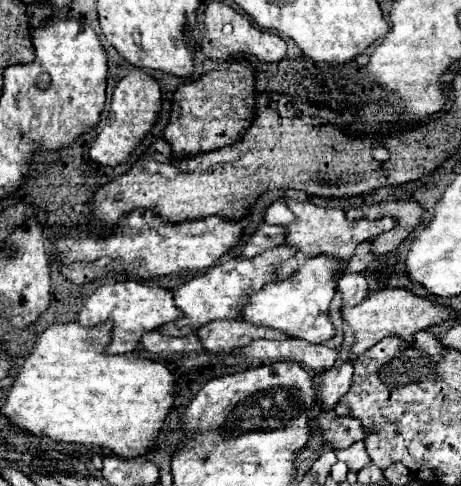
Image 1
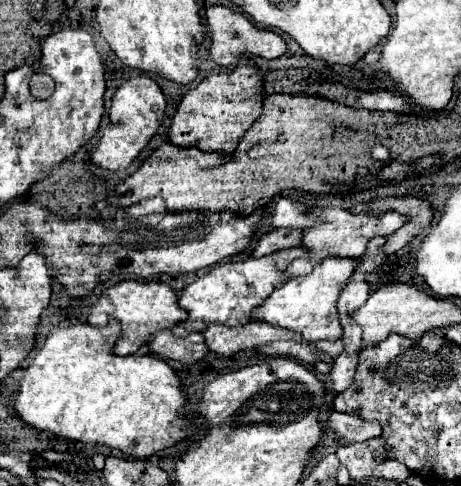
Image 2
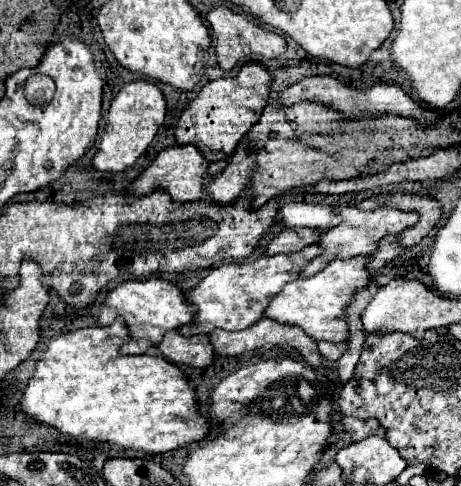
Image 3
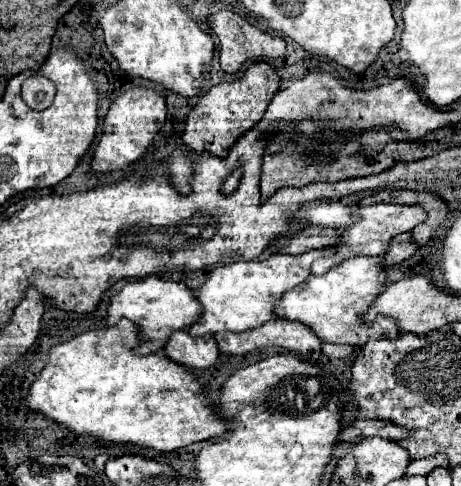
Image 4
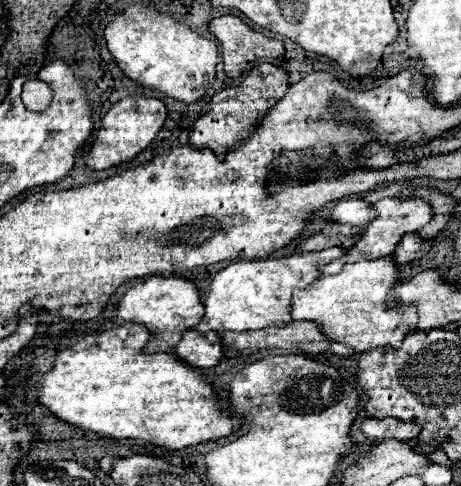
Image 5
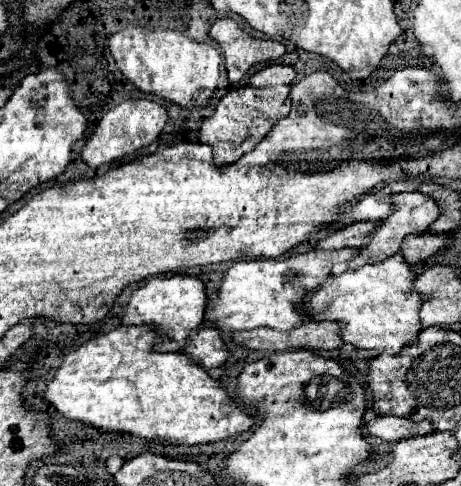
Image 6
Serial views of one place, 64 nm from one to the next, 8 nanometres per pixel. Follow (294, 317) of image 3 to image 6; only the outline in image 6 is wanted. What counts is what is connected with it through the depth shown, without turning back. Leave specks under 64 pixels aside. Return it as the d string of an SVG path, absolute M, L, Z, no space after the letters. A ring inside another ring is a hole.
M394 254L378 264L364 264L358 270L346 270L340 276L328 276L322 286L316 290L304 294L300 302L300 314L306 312L312 320L332 320L340 324L340 338L342 342L348 342L356 348L364 350L388 350L390 354L398 354L402 350L402 344L414 342L420 334L420 296L410 294L412 280L416 274L412 272L410 264L404 262L402 254Z

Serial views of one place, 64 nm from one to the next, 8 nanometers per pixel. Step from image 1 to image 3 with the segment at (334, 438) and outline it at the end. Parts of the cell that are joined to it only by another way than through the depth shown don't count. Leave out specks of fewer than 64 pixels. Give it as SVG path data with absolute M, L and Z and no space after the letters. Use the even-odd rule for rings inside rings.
M342 416L340 420L340 426L344 432L352 432L352 440L354 442L360 442L372 434L380 434L382 428L380 428L380 422L376 420L360 420L360 418L352 418L352 416Z

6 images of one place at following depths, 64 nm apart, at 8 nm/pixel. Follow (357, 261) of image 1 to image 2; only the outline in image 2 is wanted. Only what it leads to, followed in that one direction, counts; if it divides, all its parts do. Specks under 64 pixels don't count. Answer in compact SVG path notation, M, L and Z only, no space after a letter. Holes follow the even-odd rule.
M372 238L368 242L368 248L366 252L360 256L360 264L356 266L354 270L354 278L362 278L362 274L366 272L372 272L378 264L382 264L382 260L386 258L382 252L380 252L380 246L384 244L384 238Z

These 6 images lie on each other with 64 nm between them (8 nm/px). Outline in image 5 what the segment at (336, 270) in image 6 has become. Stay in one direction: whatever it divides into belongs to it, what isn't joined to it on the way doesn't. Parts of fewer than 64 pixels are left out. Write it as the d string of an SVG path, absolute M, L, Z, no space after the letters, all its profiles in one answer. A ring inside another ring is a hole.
M384 198L380 202L374 204L376 210L376 218L370 220L364 230L360 232L360 236L356 236L356 244L350 248L350 252L346 250L346 254L340 260L332 260L330 264L322 264L320 272L322 274L336 274L344 262L356 262L356 260L374 260L374 258L382 258L382 256L390 256L396 248L396 242L406 234L406 232L418 232L424 224L430 222L432 218L432 208L428 202L424 200L398 200L398 198Z

